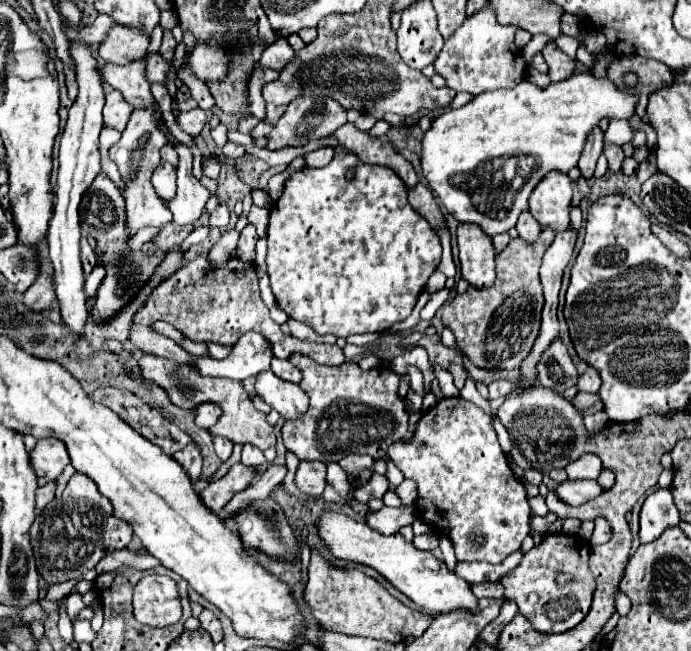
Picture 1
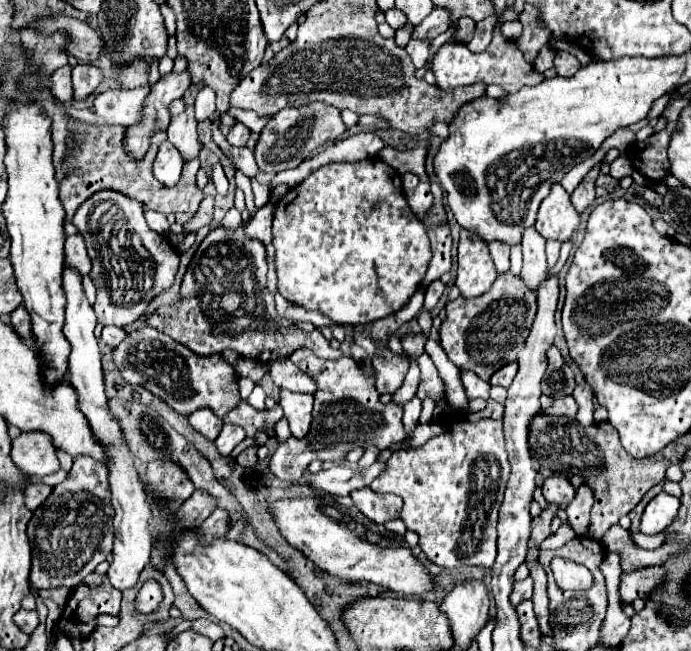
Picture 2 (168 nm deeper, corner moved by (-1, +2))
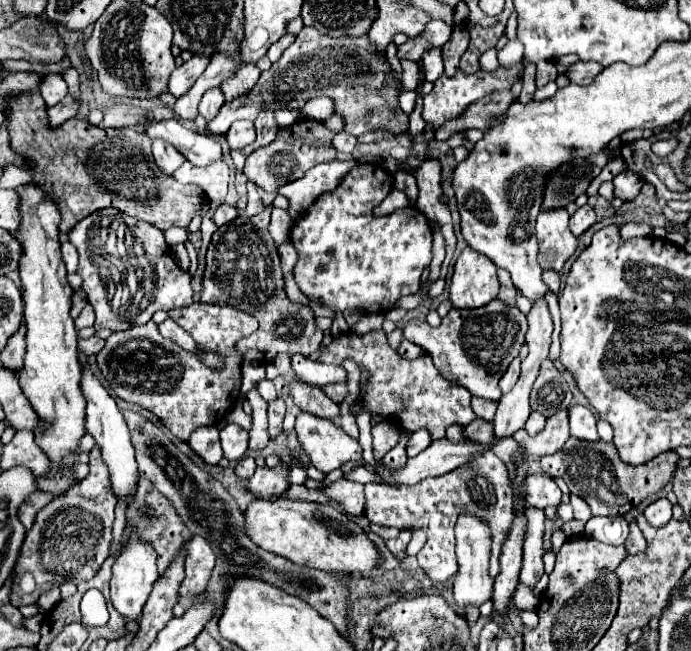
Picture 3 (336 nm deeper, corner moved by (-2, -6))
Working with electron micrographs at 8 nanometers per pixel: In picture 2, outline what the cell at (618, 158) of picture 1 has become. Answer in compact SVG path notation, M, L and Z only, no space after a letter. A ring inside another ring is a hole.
M619 155L613 163L611 163L611 177L613 179L623 179L623 177L631 177L635 173L635 167L631 165L631 161L623 155Z

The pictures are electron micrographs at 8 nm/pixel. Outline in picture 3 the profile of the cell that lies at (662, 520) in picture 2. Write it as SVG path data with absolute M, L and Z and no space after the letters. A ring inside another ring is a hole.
M662 497L654 503L650 503L644 511L644 517L646 521L652 525L652 527L660 527L660 525L666 525L670 519L672 519L672 503Z

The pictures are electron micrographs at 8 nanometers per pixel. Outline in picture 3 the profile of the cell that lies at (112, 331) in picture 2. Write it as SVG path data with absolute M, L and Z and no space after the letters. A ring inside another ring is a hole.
M90 337L90 339L80 339L78 341L78 349L84 355L96 355L102 345L104 345L104 339L100 339L100 337Z

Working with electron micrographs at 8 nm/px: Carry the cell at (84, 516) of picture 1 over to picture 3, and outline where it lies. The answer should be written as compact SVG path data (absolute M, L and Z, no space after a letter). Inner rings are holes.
M98 447L90 451L88 467L90 467L88 475L82 481L74 483L72 489L64 493L64 497L56 497L52 503L48 503L44 509L38 511L32 529L26 533L10 595L10 603L14 607L32 605L38 601L42 593L50 591L52 587L60 587L68 581L74 585L86 583L96 575L96 571L106 561L112 539L116 499L110 493L108 469L100 461ZM24 577L34 579L32 593L28 593L28 589L22 587Z

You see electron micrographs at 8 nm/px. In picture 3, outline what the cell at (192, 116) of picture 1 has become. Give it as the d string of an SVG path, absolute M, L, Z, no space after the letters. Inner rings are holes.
M218 87L208 89L208 91L204 93L204 97L202 97L202 101L200 101L198 113L200 113L206 121L212 121L212 119L216 117L216 113L220 111L222 103L224 103L224 95L222 95L222 91L220 91Z

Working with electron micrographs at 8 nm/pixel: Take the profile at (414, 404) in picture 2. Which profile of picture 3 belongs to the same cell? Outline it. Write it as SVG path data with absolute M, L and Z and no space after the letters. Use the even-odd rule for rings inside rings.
M400 429L400 441L398 441L398 445L392 451L388 451L384 455L384 459L382 459L384 465L388 465L392 469L400 469L404 465L404 461L406 461L406 445L408 445L410 435L412 433L404 433L404 429Z

